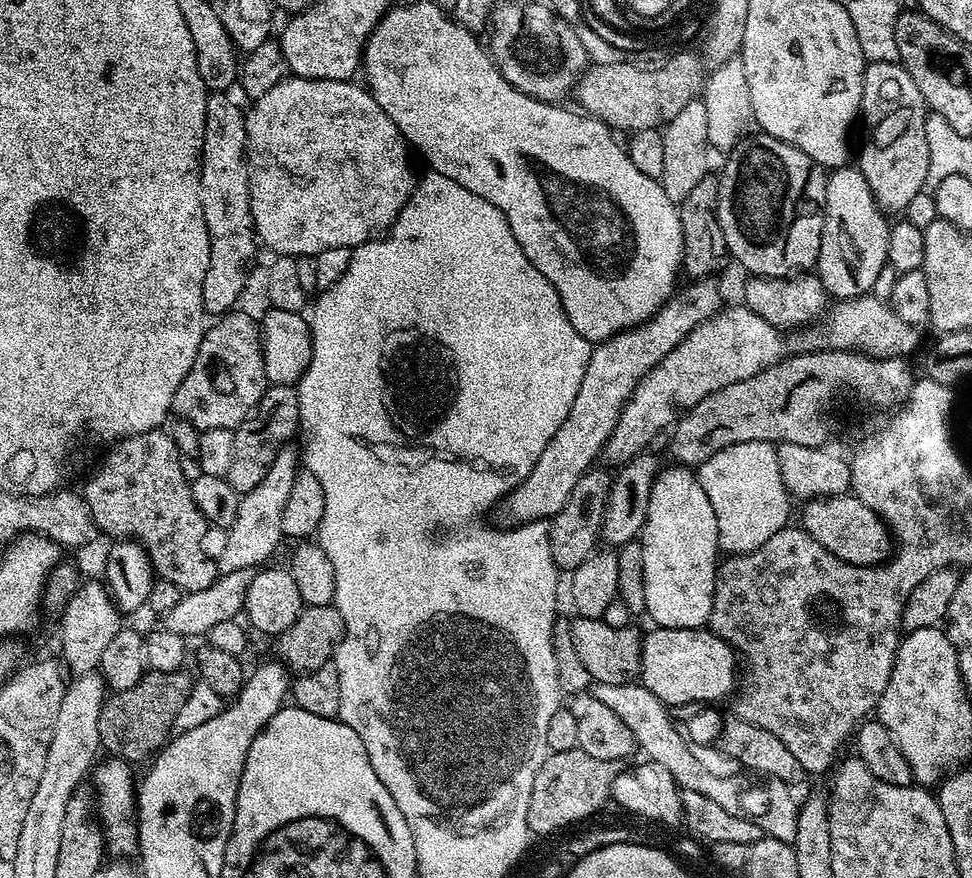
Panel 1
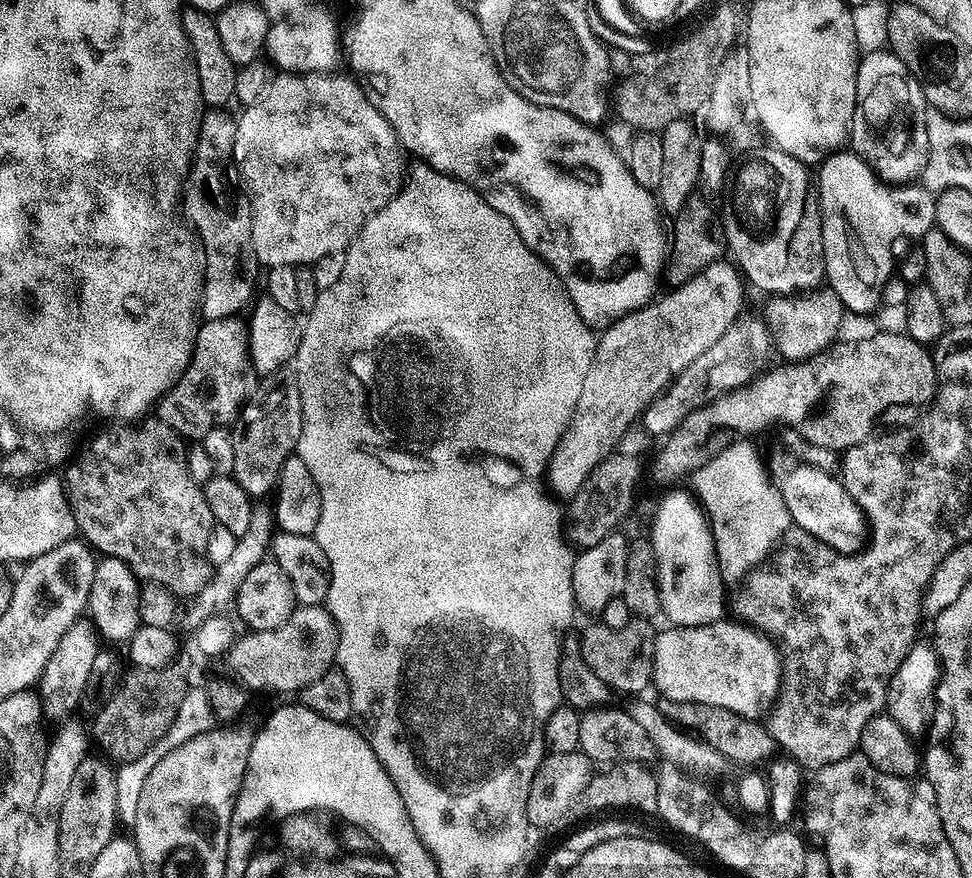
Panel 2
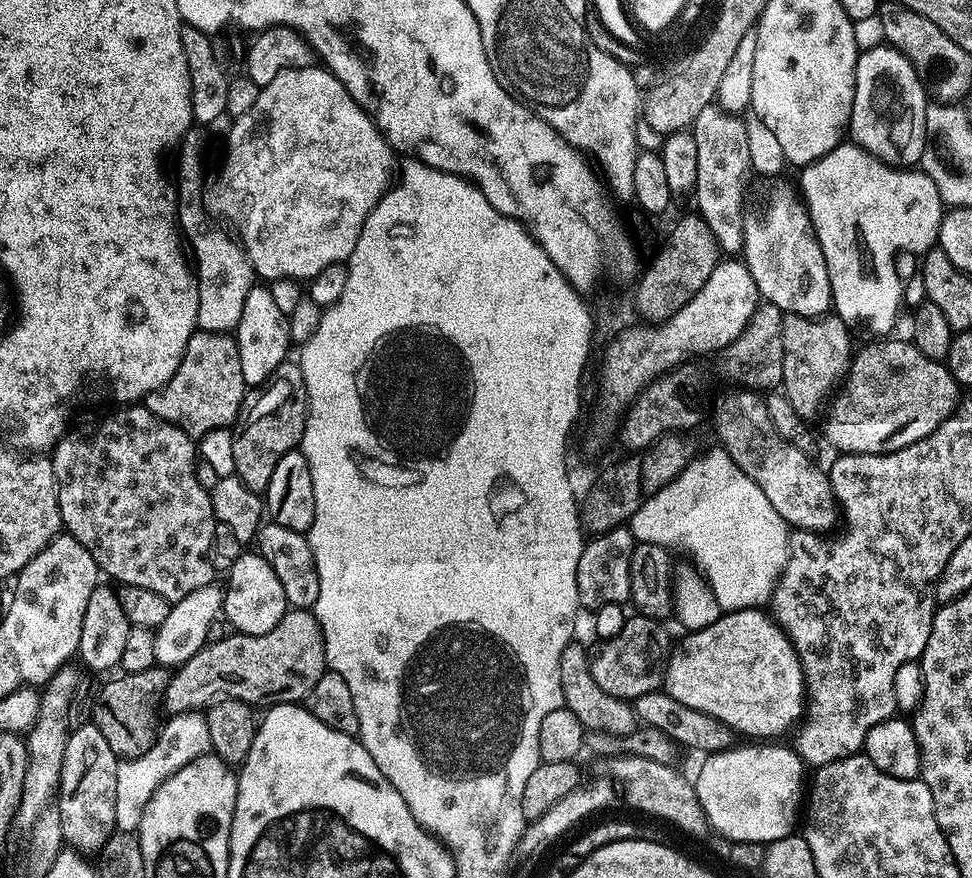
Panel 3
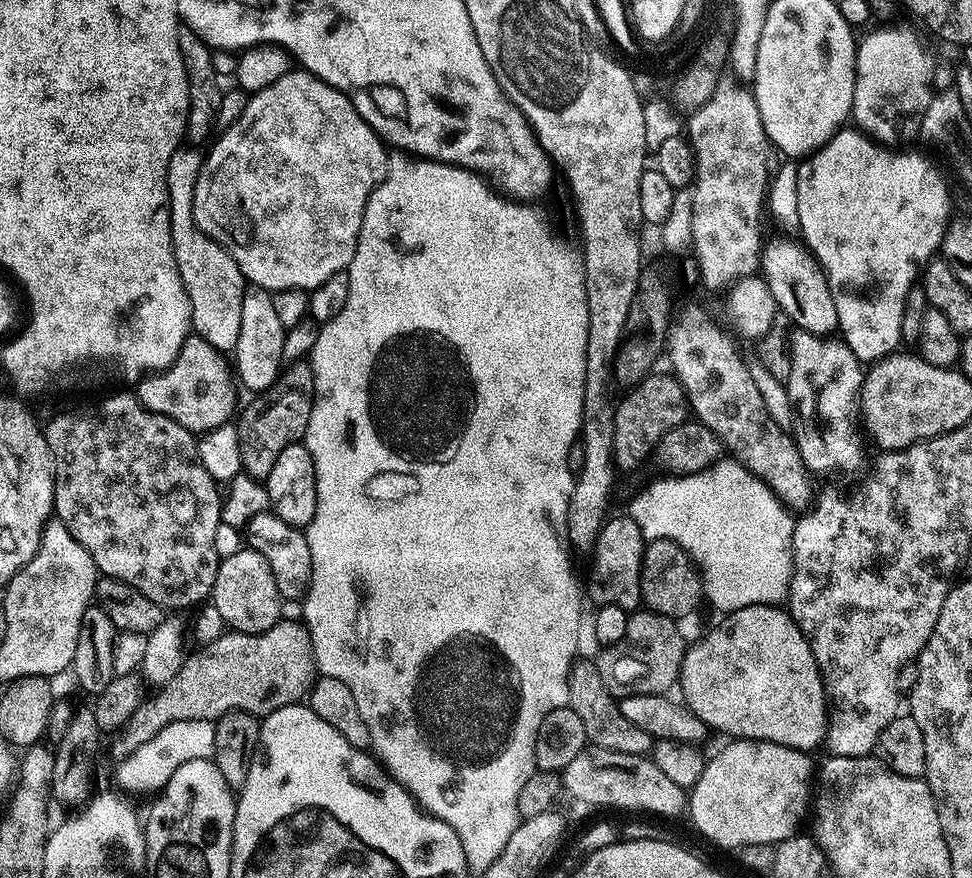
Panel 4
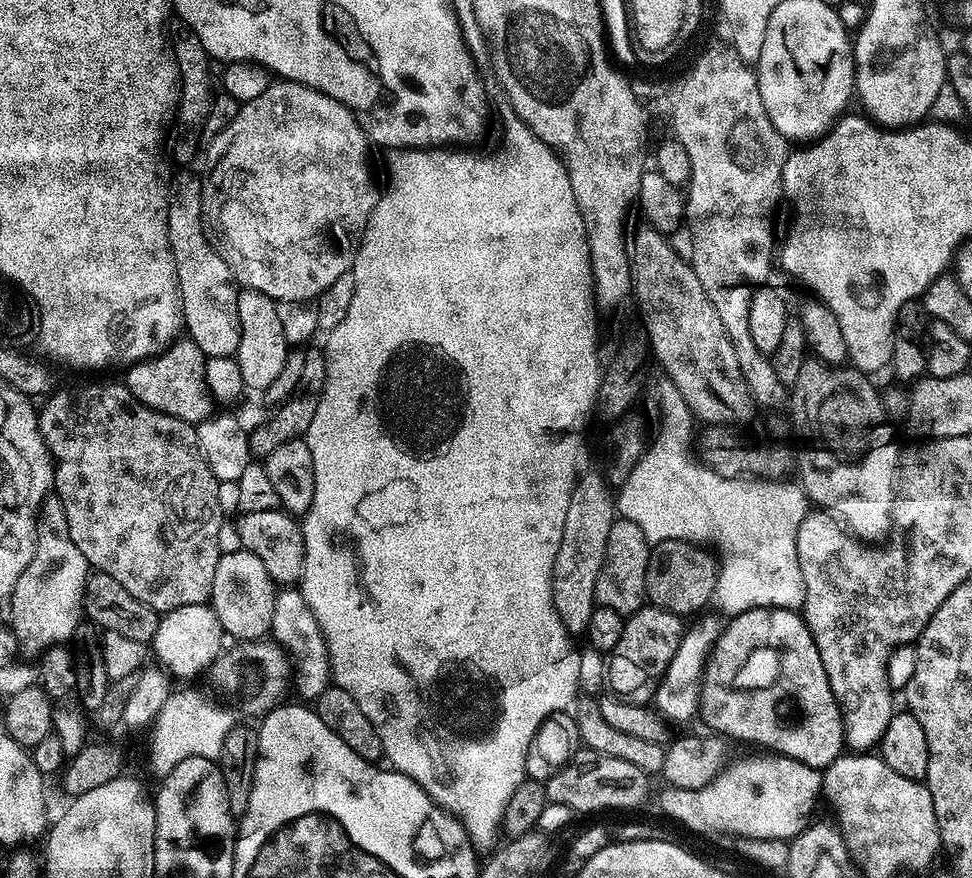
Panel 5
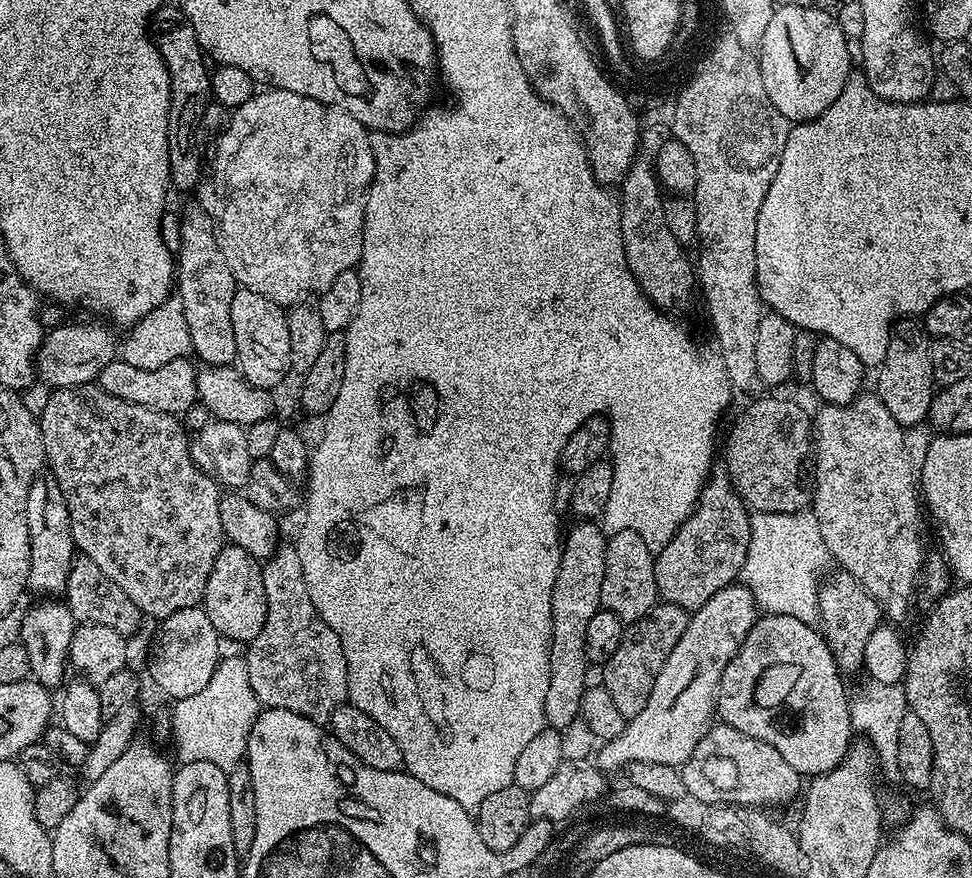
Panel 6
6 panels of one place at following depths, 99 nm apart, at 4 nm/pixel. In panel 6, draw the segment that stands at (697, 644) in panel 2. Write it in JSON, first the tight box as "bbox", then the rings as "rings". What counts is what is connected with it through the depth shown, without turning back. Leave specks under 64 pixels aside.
{"bbox":[716,614,854,778],"rings":[[[764,614],[757,619],[756,625],[742,642],[738,654],[734,654],[734,658],[728,663],[726,670],[722,674],[720,692],[716,696],[716,716],[723,723],[730,725],[734,730],[742,730],[742,734],[774,746],[774,750],[778,750],[778,754],[782,754],[782,758],[786,758],[786,762],[790,762],[790,766],[794,766],[794,770],[799,772],[801,777],[811,778],[821,776],[830,770],[834,770],[834,766],[838,766],[843,762],[854,740],[854,729],[852,719],[850,718],[850,710],[848,709],[850,692],[849,689],[844,689],[843,678],[845,679],[842,675],[842,670],[836,665],[836,660],[832,656],[832,651],[827,640],[824,639],[823,635],[813,625],[806,622],[798,622],[798,618]]]}

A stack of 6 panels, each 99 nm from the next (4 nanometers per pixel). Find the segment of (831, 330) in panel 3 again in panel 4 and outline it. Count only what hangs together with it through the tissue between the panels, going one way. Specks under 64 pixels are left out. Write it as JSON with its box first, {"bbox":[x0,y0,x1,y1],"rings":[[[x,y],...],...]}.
{"bbox":[786,331,866,473],"rings":[[[793,331],[790,378],[786,381],[792,403],[790,432],[809,473],[856,472],[863,466],[866,436],[862,431],[858,397],[864,384],[864,373],[861,360],[839,339]]]}

